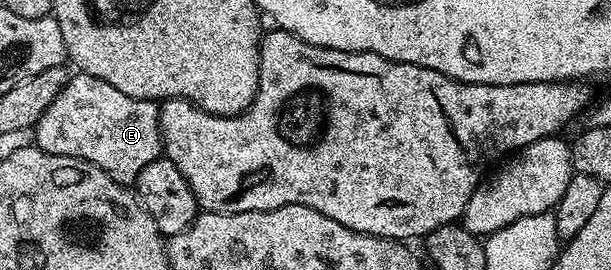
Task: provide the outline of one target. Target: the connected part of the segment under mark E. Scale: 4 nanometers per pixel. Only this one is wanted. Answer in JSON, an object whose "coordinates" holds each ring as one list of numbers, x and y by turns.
{"coordinates":[[73,73,68,83,54,96,54,102,36,121,34,127,34,145,42,152,50,152,54,156,74,156,102,168,118,184,131,187,135,183,138,172,146,168,146,164,161,157,160,140,160,108,155,101,146,98,126,96,126,92,118,92,114,84,106,84,106,80,98,80,89,74]]}

